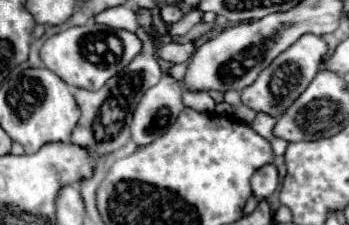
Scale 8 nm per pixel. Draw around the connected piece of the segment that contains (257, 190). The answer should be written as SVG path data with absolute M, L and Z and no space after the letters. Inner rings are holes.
M264 165L252 177L252 195L262 201L270 197L278 187L278 171L274 165Z

